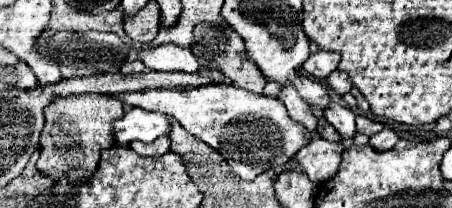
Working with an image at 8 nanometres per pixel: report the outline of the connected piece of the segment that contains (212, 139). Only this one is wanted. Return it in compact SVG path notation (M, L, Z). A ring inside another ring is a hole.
M210 84L200 88L154 88L142 92L114 94L114 98L132 108L138 106L176 118L194 138L218 150L226 158L234 174L238 174L242 180L254 180L268 168L284 166L300 148L308 144L304 126L296 124L288 116L280 100L252 94L232 84Z

